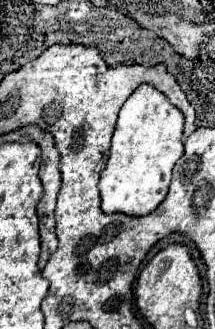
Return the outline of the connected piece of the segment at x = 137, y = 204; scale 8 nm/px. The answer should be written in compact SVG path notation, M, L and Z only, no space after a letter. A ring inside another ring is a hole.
M140 84L124 102L118 114L110 158L100 176L100 196L104 212L148 214L168 194L170 176L176 160L182 156L184 114L152 84Z

